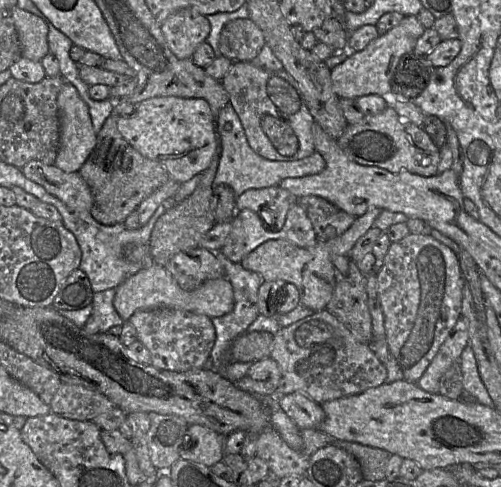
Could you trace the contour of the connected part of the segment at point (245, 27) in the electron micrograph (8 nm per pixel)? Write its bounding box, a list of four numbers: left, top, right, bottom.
[218,18,265,62]

